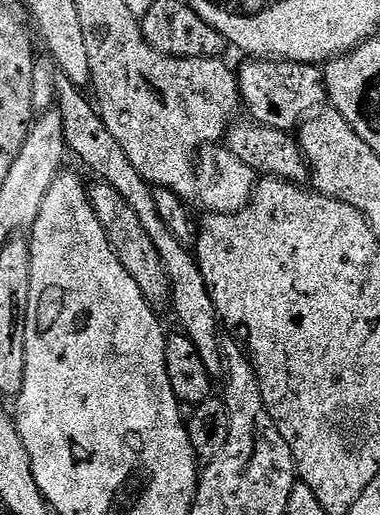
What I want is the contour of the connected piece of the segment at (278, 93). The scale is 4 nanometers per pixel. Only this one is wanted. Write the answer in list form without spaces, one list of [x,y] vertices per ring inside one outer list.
[[[255,59],[246,63],[237,72],[238,91],[243,108],[248,109],[253,122],[288,133],[327,104],[325,76],[315,64]]]

